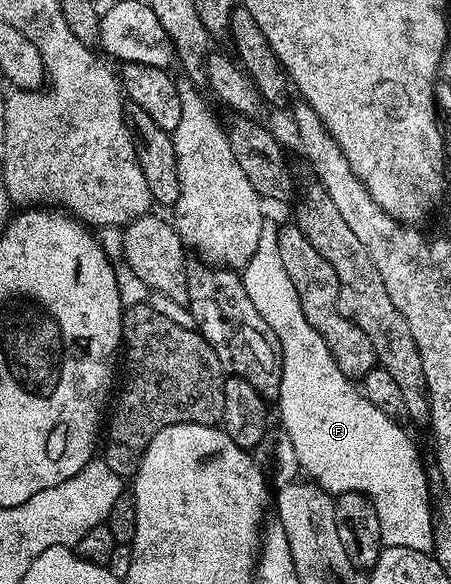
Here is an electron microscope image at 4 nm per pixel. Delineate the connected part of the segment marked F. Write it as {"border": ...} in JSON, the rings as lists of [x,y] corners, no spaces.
{"border":[[[264,222],[261,226],[261,238],[257,250],[241,272],[245,294],[257,306],[257,314],[269,322],[273,334],[279,343],[279,353],[283,359],[281,390],[277,397],[279,404],[278,423],[289,434],[297,462],[308,481],[314,482],[326,492],[364,492],[377,506],[377,519],[381,522],[381,538],[384,548],[404,548],[418,552],[431,552],[434,546],[433,510],[431,514],[431,491],[428,483],[428,469],[411,441],[411,436],[402,428],[400,421],[389,414],[381,414],[373,402],[364,396],[356,381],[346,376],[337,366],[333,354],[328,350],[325,338],[313,330],[303,320],[303,311],[299,308],[297,290],[285,274],[285,262],[281,262],[279,249],[279,228]]]}

